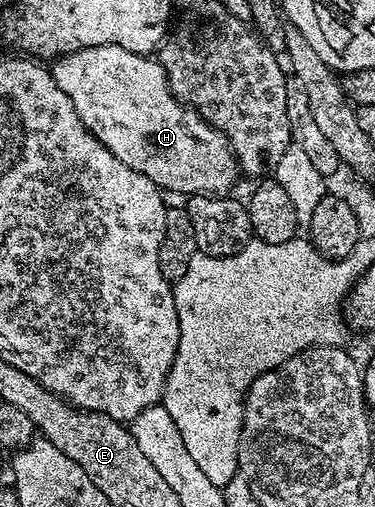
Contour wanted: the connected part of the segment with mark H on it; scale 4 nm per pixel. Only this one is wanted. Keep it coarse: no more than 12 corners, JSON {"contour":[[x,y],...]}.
{"contour":[[82,47],[51,70],[123,165],[182,197],[232,192],[229,138],[156,58]]}

